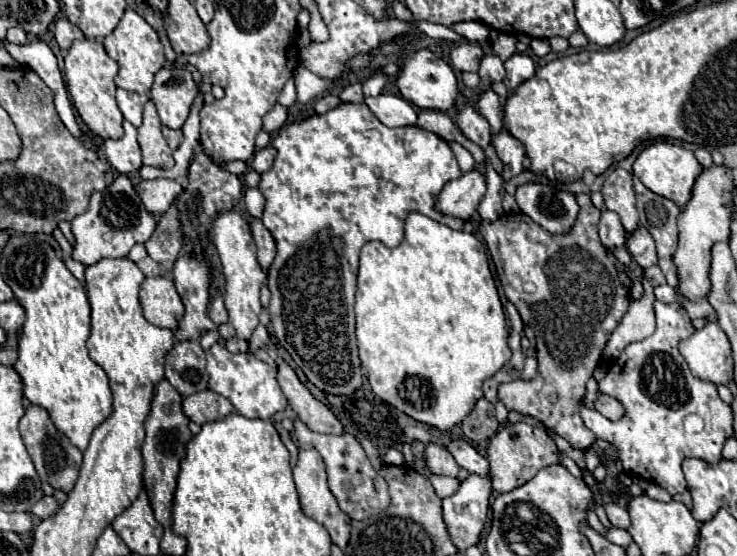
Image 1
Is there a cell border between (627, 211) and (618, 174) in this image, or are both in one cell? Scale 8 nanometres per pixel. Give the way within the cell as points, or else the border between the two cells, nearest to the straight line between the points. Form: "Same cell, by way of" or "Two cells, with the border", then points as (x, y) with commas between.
Same cell, by way of (622, 193)

